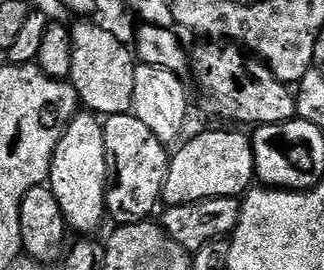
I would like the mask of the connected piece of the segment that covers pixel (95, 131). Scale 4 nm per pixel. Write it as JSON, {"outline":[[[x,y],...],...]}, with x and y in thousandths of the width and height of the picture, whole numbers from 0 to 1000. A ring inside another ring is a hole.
{"outline":[[[244,419],[228,433],[213,459],[207,478],[194,493],[194,507],[182,522],[182,537],[170,537],[170,567],[164,570],[164,593],[157,596],[157,626],[151,630],[151,656],[145,667],[145,689],[157,700],[157,715],[170,715],[170,744],[182,744],[182,774],[194,774],[194,804],[201,807],[204,830],[216,844],[225,841],[238,863],[287,863],[287,852],[309,833],[312,822],[327,822],[330,785],[324,778],[324,689],[330,685],[330,537],[318,522],[318,493],[324,489],[315,444],[302,430],[284,419]]]}

